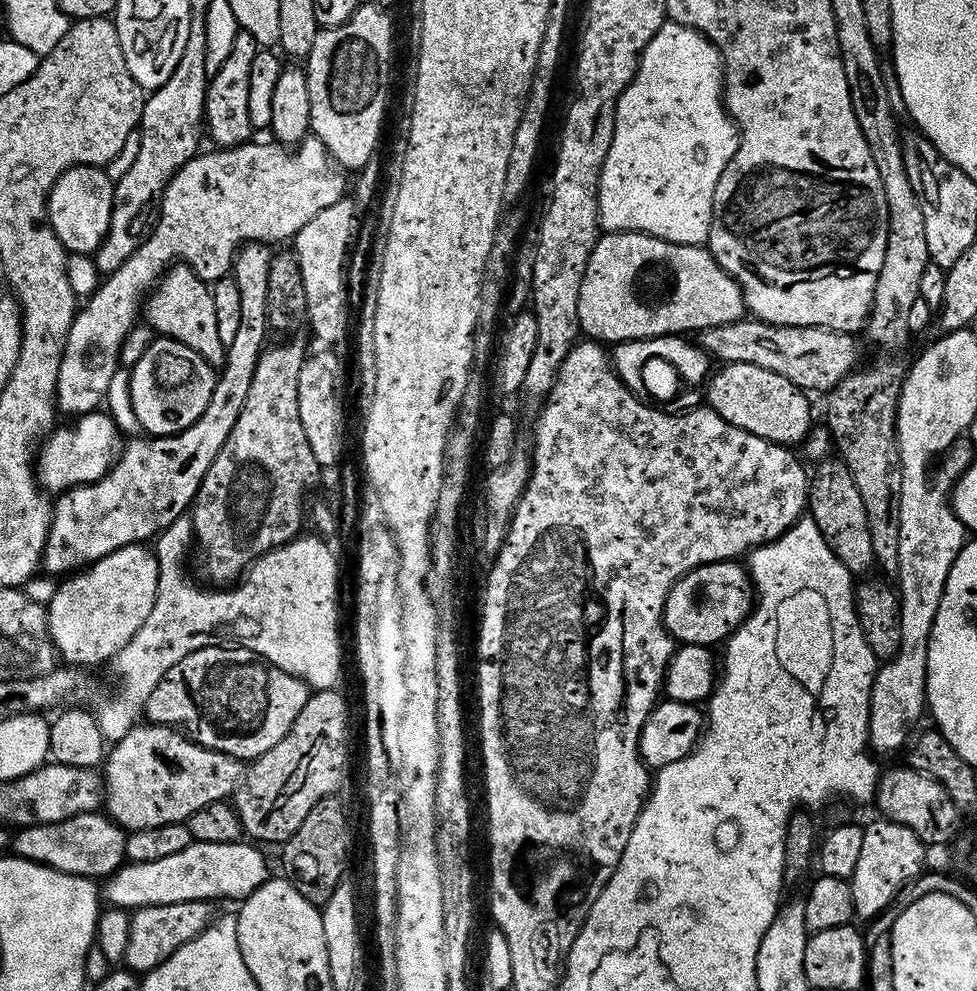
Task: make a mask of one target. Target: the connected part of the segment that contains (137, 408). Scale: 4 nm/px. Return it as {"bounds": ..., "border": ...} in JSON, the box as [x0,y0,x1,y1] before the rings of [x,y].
{"bounds":[128,338,217,437],"border":[[[167,338],[153,339],[150,350],[138,358],[138,362],[130,370],[132,376],[128,380],[128,396],[132,399],[132,412],[141,424],[143,431],[149,437],[174,436],[177,432],[186,430],[206,410],[216,385],[217,373],[213,365],[206,363],[199,352],[177,340]]]}

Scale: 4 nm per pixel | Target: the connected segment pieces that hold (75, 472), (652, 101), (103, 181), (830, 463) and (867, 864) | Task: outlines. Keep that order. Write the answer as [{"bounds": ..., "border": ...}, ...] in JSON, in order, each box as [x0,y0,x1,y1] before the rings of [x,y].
[{"bounds":[34,410,122,494],"border":[[[104,410],[86,412],[73,420],[76,421],[69,428],[57,427],[49,432],[39,445],[38,455],[34,460],[34,471],[45,493],[59,494],[76,487],[77,484],[93,484],[105,476],[117,459],[122,439],[120,440],[119,434],[116,433],[115,422]]]},{"bounds":[600,30,740,245],"border":[[[661,30],[647,46],[640,56],[640,65],[636,76],[626,86],[626,90],[616,103],[616,125],[614,138],[610,142],[610,150],[606,154],[606,162],[600,171],[600,226],[609,232],[648,232],[663,240],[675,244],[703,245],[708,239],[710,218],[712,217],[712,199],[714,190],[718,186],[718,178],[722,170],[734,158],[736,148],[740,144],[740,137],[736,130],[736,123],[724,108],[724,70],[720,63],[720,51],[717,50],[700,32],[691,30]]]},{"bounds":[46,164,114,255],"border":[[[79,164],[66,170],[48,191],[46,223],[54,230],[64,251],[78,255],[94,254],[106,238],[112,217],[114,182],[105,169],[95,164]]]},{"bounds":[807,458,876,577],"border":[[[825,458],[815,468],[810,476],[807,515],[816,523],[818,530],[822,530],[822,538],[838,562],[842,562],[853,577],[863,577],[868,574],[863,572],[874,568],[876,559],[874,546],[870,543],[870,526],[866,522],[866,506],[862,506],[862,494],[858,494],[854,474],[850,474],[844,461],[839,458]]]},{"bounds":[850,818,926,922],"border":[[[876,818],[873,824],[865,823],[863,830],[862,851],[858,858],[858,866],[854,866],[850,883],[856,916],[868,922],[891,902],[894,894],[898,894],[898,890],[907,880],[913,880],[925,871],[926,845],[918,838],[918,834],[914,834],[914,830],[883,818]]]}]

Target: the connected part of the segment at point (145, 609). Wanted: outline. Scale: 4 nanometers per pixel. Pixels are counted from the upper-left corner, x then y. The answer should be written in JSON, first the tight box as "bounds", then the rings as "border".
{"bounds":[46,544,159,666],"border":[[[131,544],[69,575],[46,604],[48,633],[59,659],[68,666],[111,661],[138,634],[138,626],[150,618],[159,573],[155,551],[144,544]]]}

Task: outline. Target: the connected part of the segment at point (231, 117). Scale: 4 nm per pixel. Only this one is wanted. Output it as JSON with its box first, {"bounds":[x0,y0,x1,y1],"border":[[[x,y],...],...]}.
{"bounds":[203,31,258,148],"border":[[[241,31],[230,46],[230,55],[217,72],[211,73],[208,89],[204,95],[203,123],[208,124],[208,136],[213,145],[220,148],[234,148],[238,144],[247,144],[253,139],[254,129],[250,122],[249,95],[250,69],[254,63],[254,54],[258,50],[256,39],[249,32]]]}

